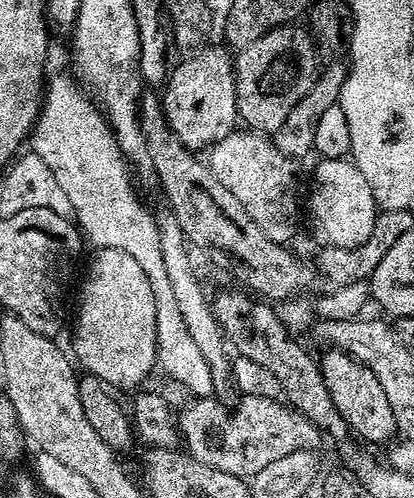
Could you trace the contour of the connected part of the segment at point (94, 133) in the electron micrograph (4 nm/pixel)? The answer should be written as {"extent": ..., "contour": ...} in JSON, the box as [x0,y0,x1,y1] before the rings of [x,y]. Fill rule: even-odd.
{"extent":[28,77,214,398],"contour":[[[54,77],[51,81],[49,78],[45,82],[38,117],[34,120],[34,128],[28,138],[29,148],[40,155],[44,163],[48,163],[52,176],[68,194],[74,208],[73,220],[85,240],[87,237],[94,244],[95,250],[125,251],[132,255],[132,259],[136,259],[136,263],[140,263],[144,275],[148,275],[148,283],[156,299],[156,361],[160,369],[166,372],[165,376],[176,383],[184,383],[191,398],[209,397],[214,393],[212,375],[204,355],[196,351],[196,343],[192,343],[188,327],[184,327],[184,315],[173,308],[176,295],[172,295],[168,273],[164,271],[155,216],[152,213],[150,215],[138,202],[130,177],[126,174],[124,158],[114,143],[114,134],[110,132],[99,110],[91,104],[87,94],[67,77]]]}

